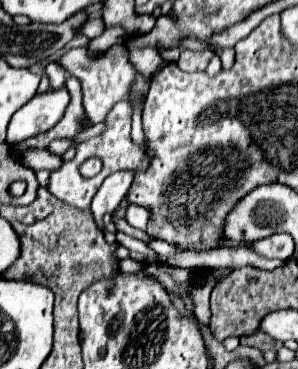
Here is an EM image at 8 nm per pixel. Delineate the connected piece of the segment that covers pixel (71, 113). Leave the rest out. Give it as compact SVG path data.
M69 76L67 82L65 82L65 88L67 88L71 100L69 100L69 106L67 106L63 118L49 132L45 132L41 136L33 136L33 140L21 142L23 146L27 146L27 148L47 148L47 144L51 140L72 139L77 132L87 128L85 112L83 112L83 106L81 106L81 84L73 76Z

